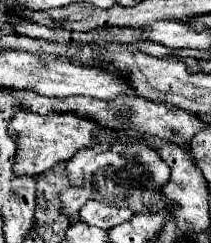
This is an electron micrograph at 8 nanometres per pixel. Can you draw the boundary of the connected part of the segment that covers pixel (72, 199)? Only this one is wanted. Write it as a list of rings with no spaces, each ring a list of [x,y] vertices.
[[[86,184],[84,188],[72,186],[68,192],[62,192],[62,194],[60,194],[60,200],[62,200],[62,204],[64,204],[62,212],[68,214],[74,222],[78,222],[78,220],[80,220],[78,210],[80,210],[90,198],[92,198],[92,188],[90,188],[90,184]]]

